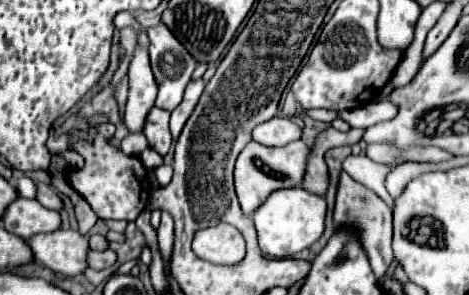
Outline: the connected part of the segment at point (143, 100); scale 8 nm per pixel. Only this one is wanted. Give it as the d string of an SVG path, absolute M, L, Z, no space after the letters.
M137 48L129 66L129 100L125 110L125 126L131 134L143 134L143 122L155 106L157 88L159 86L151 72L147 50Z

